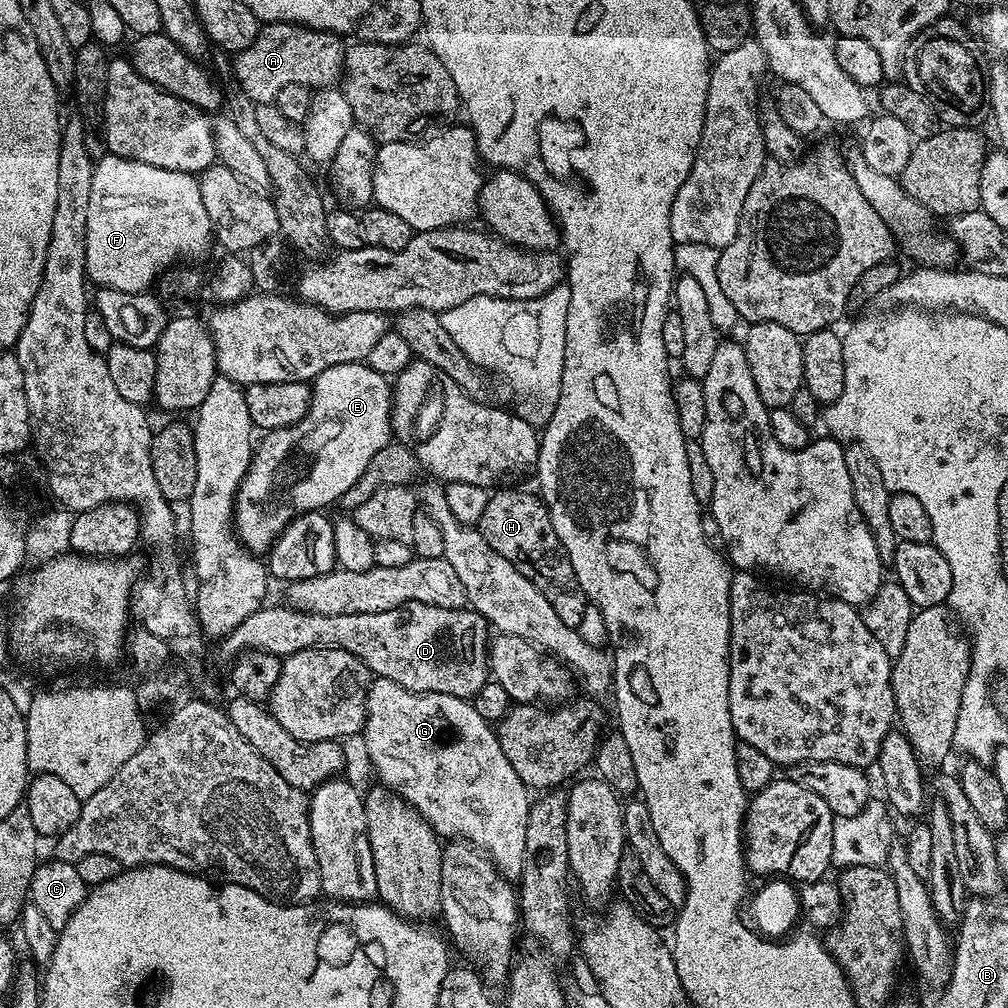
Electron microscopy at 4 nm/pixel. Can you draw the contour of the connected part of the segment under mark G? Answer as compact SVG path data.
M376 676L368 686L366 710L362 737L368 760L380 775L379 783L414 806L437 836L459 838L471 844L496 865L505 880L519 881L526 854L530 789L514 774L510 758L502 754L496 728L474 710L471 699L463 700L454 694L411 692L390 678Z

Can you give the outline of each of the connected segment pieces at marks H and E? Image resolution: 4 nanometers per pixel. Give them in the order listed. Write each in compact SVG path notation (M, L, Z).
M503 488L496 490L501 492L493 491L489 495L486 510L482 511L478 523L480 533L492 549L506 558L506 562L510 562L522 575L530 578L530 582L534 582L542 594L546 594L546 602L554 606L554 614L558 614L566 626L577 629L590 601L582 586L578 586L574 566L570 566L570 558L558 534L554 534L548 507L535 491Z
M367 362L330 366L330 370L322 370L322 374L311 381L310 387L312 404L308 413L290 426L263 433L264 441L255 445L249 468L237 490L235 533L249 552L267 553L290 521L313 510L327 509L327 504L355 489L370 466L370 458L393 439L392 384L389 377L378 374Z

